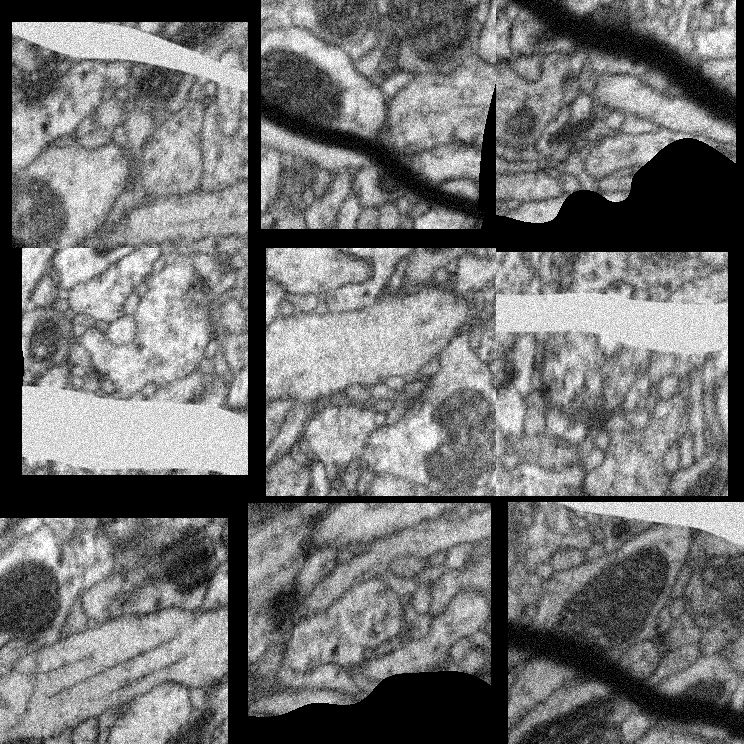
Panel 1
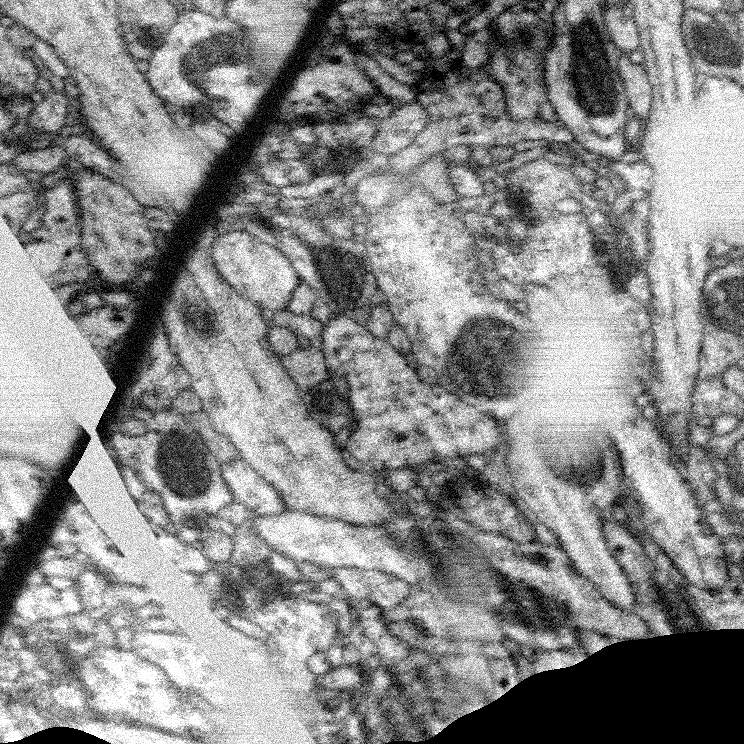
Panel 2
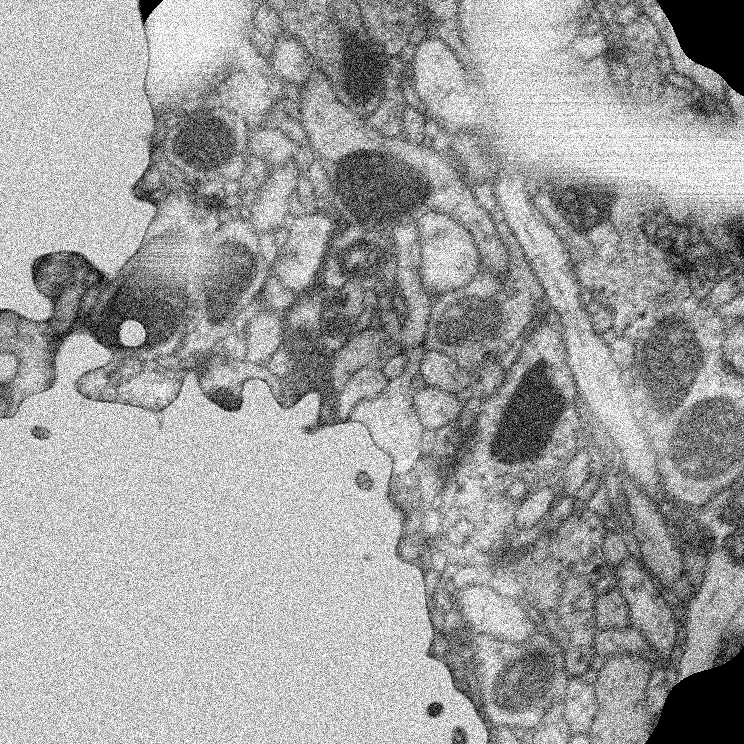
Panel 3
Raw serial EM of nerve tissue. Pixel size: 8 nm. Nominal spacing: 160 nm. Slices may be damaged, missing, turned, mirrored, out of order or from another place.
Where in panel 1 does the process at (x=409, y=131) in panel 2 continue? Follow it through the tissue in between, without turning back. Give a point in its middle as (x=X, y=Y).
(x=509, y=409)

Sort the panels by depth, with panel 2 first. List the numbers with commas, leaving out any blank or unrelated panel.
2, 1, 3

